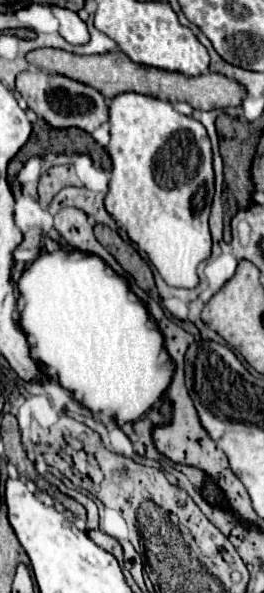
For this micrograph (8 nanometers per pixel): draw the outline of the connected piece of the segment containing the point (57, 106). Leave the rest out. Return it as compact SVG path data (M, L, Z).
M23 71L17 75L17 91L27 101L29 109L33 109L39 117L43 117L51 127L79 127L87 133L97 129L101 123L107 121L107 105L103 95L79 81L73 81L63 75L47 75L43 79L33 77L33 73Z

